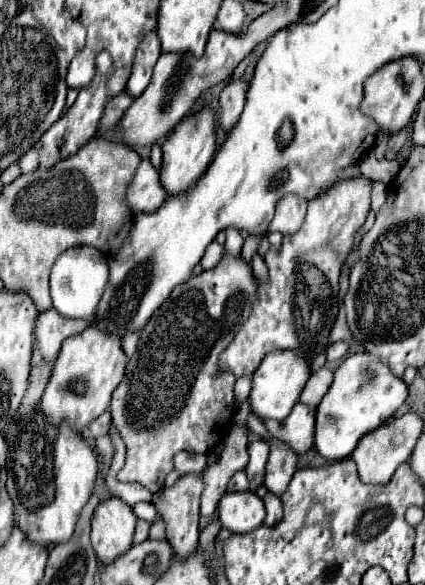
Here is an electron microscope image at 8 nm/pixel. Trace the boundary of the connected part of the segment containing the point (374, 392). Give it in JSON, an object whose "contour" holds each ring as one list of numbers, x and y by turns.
{"contour":[[369,353,349,355,333,375,333,385,317,407,315,413,315,449,321,457,339,461,351,455,357,441,383,425,405,403,407,385,397,379,389,367,375,361]]}

